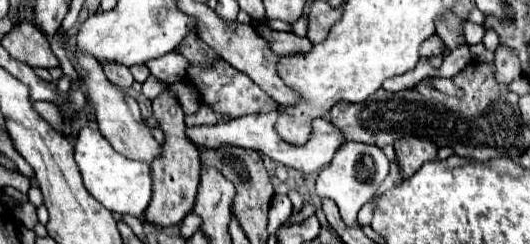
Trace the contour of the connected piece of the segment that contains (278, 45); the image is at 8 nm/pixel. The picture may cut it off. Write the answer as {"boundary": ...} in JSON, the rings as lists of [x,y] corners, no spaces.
{"boundary":[[[254,24],[254,28],[270,40],[270,48],[276,54],[306,54],[312,50],[312,44],[308,38],[300,38],[294,32],[276,32],[270,30],[266,24]]]}

